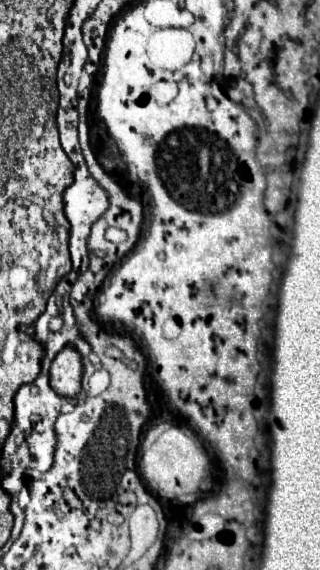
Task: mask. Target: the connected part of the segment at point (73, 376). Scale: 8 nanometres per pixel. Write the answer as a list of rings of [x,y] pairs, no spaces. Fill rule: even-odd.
[[[64,346],[50,366],[50,384],[60,396],[76,396],[80,392],[82,374],[80,352],[74,346]]]

